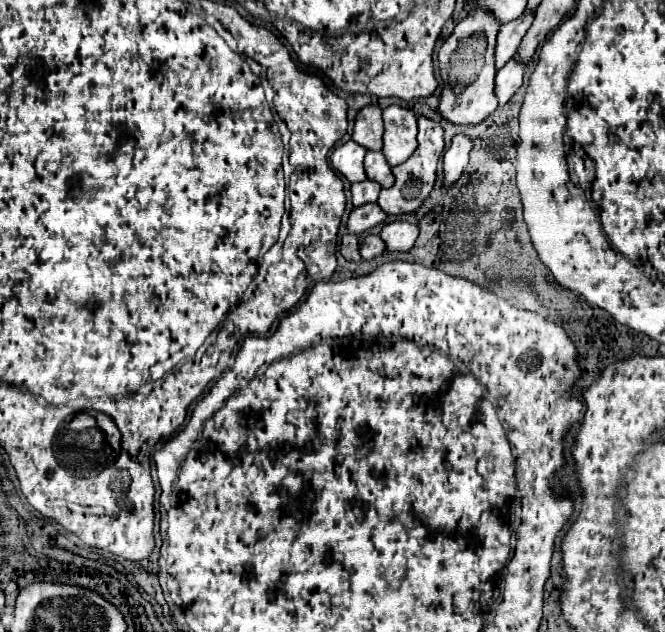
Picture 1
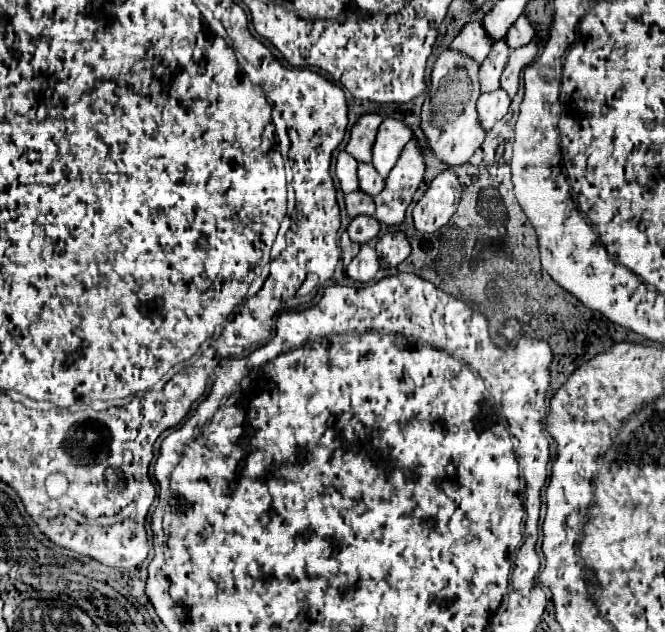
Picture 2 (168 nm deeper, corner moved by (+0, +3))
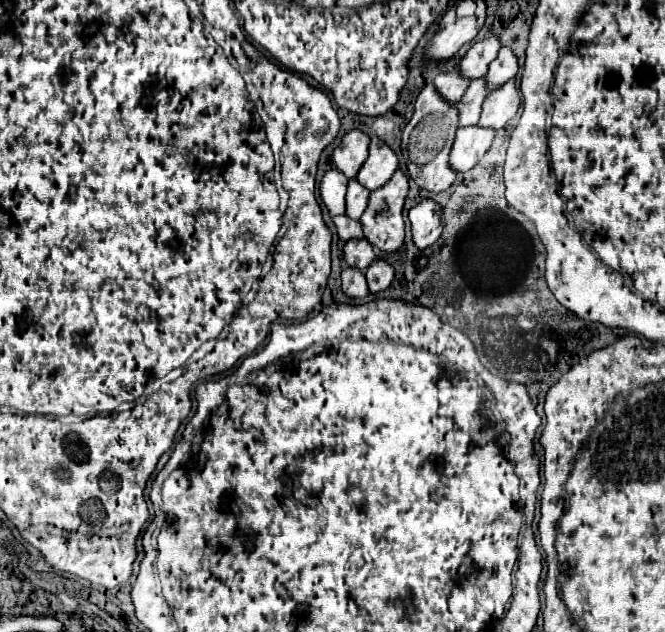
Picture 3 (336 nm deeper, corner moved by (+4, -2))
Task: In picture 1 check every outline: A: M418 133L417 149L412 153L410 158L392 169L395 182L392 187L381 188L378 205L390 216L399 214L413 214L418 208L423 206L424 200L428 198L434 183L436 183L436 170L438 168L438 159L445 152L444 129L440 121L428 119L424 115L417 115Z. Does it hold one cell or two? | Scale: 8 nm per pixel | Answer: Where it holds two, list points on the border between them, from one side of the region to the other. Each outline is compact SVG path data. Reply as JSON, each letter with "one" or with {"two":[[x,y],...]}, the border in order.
{"A":"one"}

